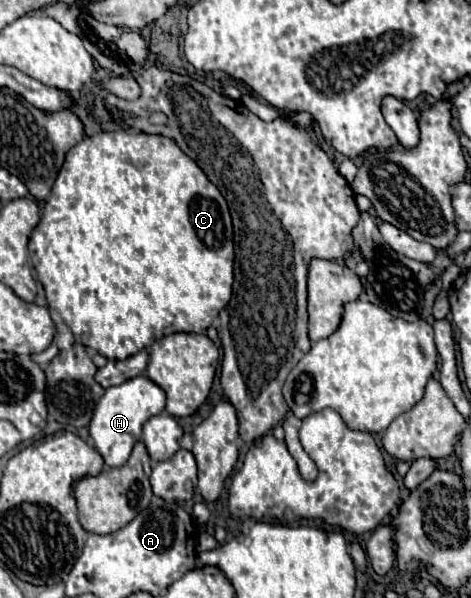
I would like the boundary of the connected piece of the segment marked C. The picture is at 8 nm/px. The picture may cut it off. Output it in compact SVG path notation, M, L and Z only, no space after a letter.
M126 130L116 132L100 132L94 136L84 136L76 146L66 152L64 164L58 172L58 178L50 190L50 196L44 204L44 214L38 226L32 230L28 240L30 260L36 270L38 280L44 286L48 308L68 324L74 334L74 340L96 350L108 360L124 360L144 348L150 348L154 340L174 334L174 332L206 332L218 312L228 304L232 296L232 280L234 280L234 234L232 220L228 212L228 204L220 190L206 178L192 158L188 158L174 140L158 134L130 134Z

